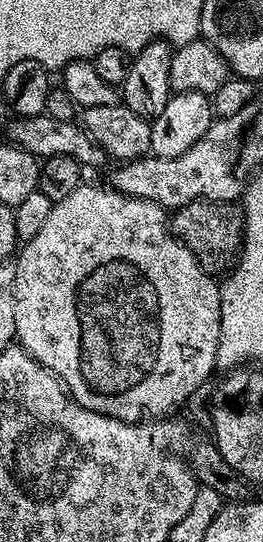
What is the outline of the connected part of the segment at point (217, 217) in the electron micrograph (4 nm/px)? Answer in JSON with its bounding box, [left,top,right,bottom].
[169,200,243,274]

